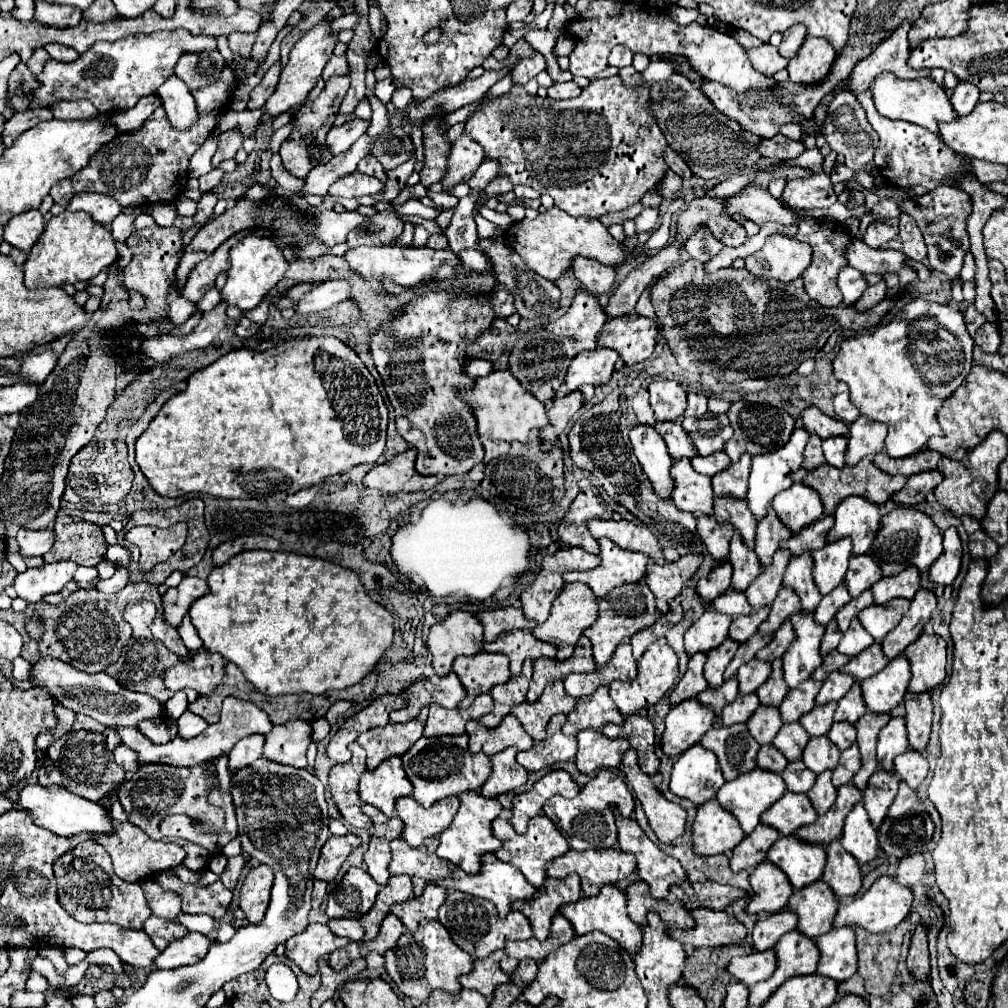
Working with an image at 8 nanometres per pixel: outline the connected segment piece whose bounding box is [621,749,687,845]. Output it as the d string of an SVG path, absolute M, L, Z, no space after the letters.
M629 749L625 753L623 763L621 763L621 771L625 773L631 789L635 791L637 799L641 801L643 811L645 811L649 825L655 831L657 839L667 845L679 841L685 833L687 813L683 807L667 801L659 793L659 789L655 789L655 785L651 783L651 777L641 771L641 767L637 763L637 753L633 749Z

